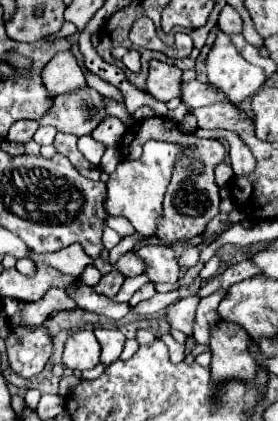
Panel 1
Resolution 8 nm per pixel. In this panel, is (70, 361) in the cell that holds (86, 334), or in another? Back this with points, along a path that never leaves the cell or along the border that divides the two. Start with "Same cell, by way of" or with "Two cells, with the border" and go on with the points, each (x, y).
Same cell, by way of (80, 350)

